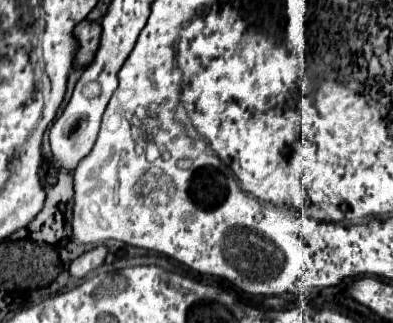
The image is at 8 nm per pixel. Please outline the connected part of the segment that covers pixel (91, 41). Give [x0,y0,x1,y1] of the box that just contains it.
[75,20,101,66]

